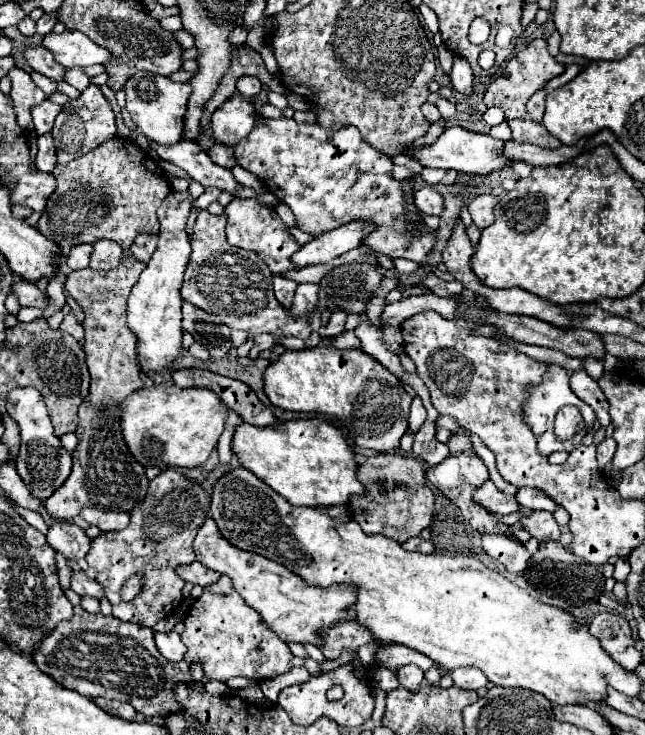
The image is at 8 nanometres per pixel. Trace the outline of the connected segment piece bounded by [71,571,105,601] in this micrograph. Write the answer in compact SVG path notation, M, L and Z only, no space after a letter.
M73 571L73 579L71 579L71 589L79 595L89 595L89 597L95 597L95 599L103 599L105 597L105 589L97 583L97 581L91 581L87 579L87 575L83 571Z

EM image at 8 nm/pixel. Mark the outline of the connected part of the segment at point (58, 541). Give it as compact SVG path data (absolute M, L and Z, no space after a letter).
M51 521L49 523L49 533L47 533L47 543L67 559L81 559L87 555L91 547L91 539L87 533L77 527L75 523L69 521Z

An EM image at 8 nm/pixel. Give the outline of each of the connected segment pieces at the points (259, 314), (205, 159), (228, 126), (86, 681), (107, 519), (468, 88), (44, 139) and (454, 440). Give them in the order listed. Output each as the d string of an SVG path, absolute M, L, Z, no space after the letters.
M199 211L191 237L193 253L185 271L181 297L217 315L229 329L251 331L253 335L271 333L275 337L295 335L299 339L309 339L309 315L291 317L291 313L279 305L271 289L271 271L267 263L257 253L231 245L225 237L225 223L225 215Z
M179 141L175 145L157 145L157 155L165 161L175 163L177 167L181 167L183 171L189 173L191 179L199 181L203 187L219 187L221 191L235 195L235 189L239 187L239 183L235 181L235 177L231 175L231 171L215 165L209 155L199 149L197 143L193 141Z
M235 95L231 101L223 103L211 115L213 137L217 143L233 147L251 133L255 121L257 121L257 113L253 103L241 95Z
M75 607L75 615L63 625L49 633L37 653L33 655L35 665L51 675L65 689L73 689L87 697L107 697L133 705L145 717L167 717L179 711L181 705L175 701L175 683L191 683L191 665L185 661L171 663L155 647L153 631L149 627L119 621L109 615L93 615L83 607Z
M83 509L83 519L89 525L99 527L101 531L121 531L129 525L129 513L117 513L117 511L99 511L99 509Z
M453 57L453 69L449 71L449 79L459 93L469 95L473 91L473 69L465 57Z
M51 133L41 135L39 137L39 153L37 153L37 169L43 173L51 173L57 165L57 155L55 155L55 147L53 147L53 137Z
M457 433L451 435L449 449L451 449L451 453L463 453L463 451L471 451L471 453L475 453L473 443L469 441L469 437L465 437L465 435L457 435Z

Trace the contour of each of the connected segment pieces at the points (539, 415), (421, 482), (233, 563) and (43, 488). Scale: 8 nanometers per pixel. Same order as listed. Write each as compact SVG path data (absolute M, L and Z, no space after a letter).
M551 365L551 373L547 373L547 377L543 377L543 385L537 385L535 389L531 389L531 397L527 399L527 405L523 407L523 413L527 417L527 423L531 425L533 433L537 435L537 449L543 455L551 455L555 451L569 451L571 453L577 445L581 445L581 443L557 443L557 437L553 435L553 417L555 417L555 413L557 413L559 407L563 407L563 405L575 405L575 407L581 409L583 419L585 419L585 429L579 433L579 437L585 437L597 425L597 415L593 413L593 409L585 401L581 401L571 391L571 387L567 383L559 383L557 385L557 377L571 377L571 371L567 371L567 369L559 367L559 365Z
M381 453L359 461L359 479L367 485L363 497L351 497L349 511L365 533L381 533L399 543L419 535L433 521L435 495L427 485L425 463L401 453Z
M207 517L203 527L199 529L193 549L197 561L205 567L229 575L237 593L245 599L249 607L253 607L285 643L313 643L321 645L317 631L321 627L329 627L339 619L353 619L353 603L355 603L355 589L347 585L335 585L331 589L315 589L303 585L303 579L291 573L287 567L243 549L231 545L219 531L213 517Z
M23 387L23 389L13 389L7 397L7 413L19 423L21 427L21 449L17 455L17 473L21 475L21 479L29 485L31 493L39 499L47 499L51 497L69 477L71 473L71 453L65 451L65 447L61 445L61 439L53 433L53 425L51 419L47 415L47 407L43 397L39 395L37 389L31 387Z

